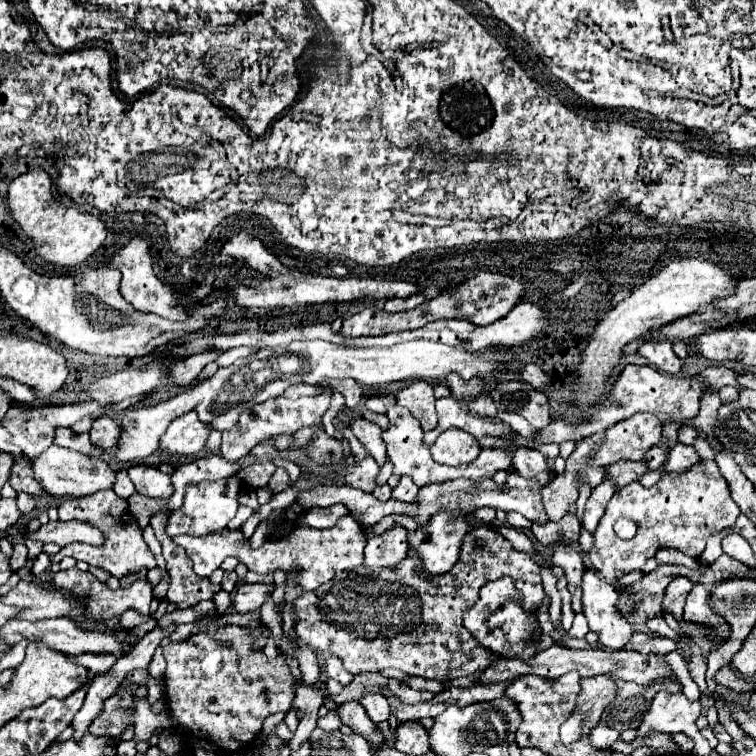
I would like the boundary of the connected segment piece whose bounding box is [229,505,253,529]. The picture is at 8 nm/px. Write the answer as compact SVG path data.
M241 505L239 507L239 511L237 511L237 515L229 521L229 529L239 529L249 517L253 515L253 509L251 507L245 507L245 505Z

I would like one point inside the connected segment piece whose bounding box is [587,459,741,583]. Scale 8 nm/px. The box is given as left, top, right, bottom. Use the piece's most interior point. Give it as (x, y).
(683, 510)

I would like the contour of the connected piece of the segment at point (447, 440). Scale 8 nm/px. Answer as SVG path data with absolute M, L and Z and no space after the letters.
M447 429L431 445L431 457L443 465L463 465L471 463L479 455L479 443L461 429Z

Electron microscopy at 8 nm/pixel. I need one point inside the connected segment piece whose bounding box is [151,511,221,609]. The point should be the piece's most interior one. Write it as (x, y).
(186, 589)

